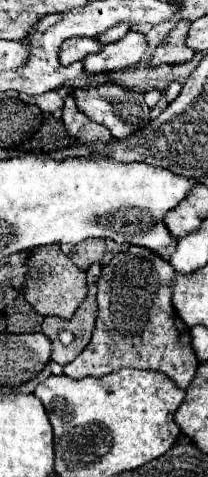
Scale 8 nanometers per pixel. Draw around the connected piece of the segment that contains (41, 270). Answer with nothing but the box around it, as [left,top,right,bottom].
[24,245,86,319]

